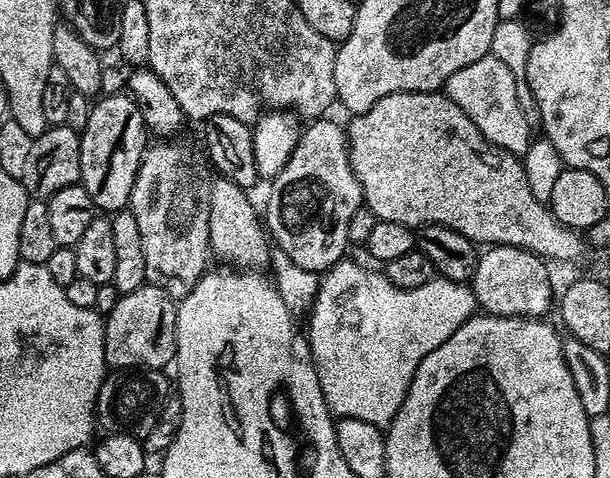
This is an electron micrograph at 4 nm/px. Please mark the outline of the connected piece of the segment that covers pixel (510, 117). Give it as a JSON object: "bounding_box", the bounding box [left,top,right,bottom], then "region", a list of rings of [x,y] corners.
{"bounding_box":[445,54,533,156],"region":[[[490,54],[485,55],[453,73],[445,86],[452,101],[461,104],[481,134],[487,136],[487,140],[518,156],[523,156],[529,150],[533,141],[529,122],[521,106],[520,94],[515,88],[514,76],[501,60]]]}

